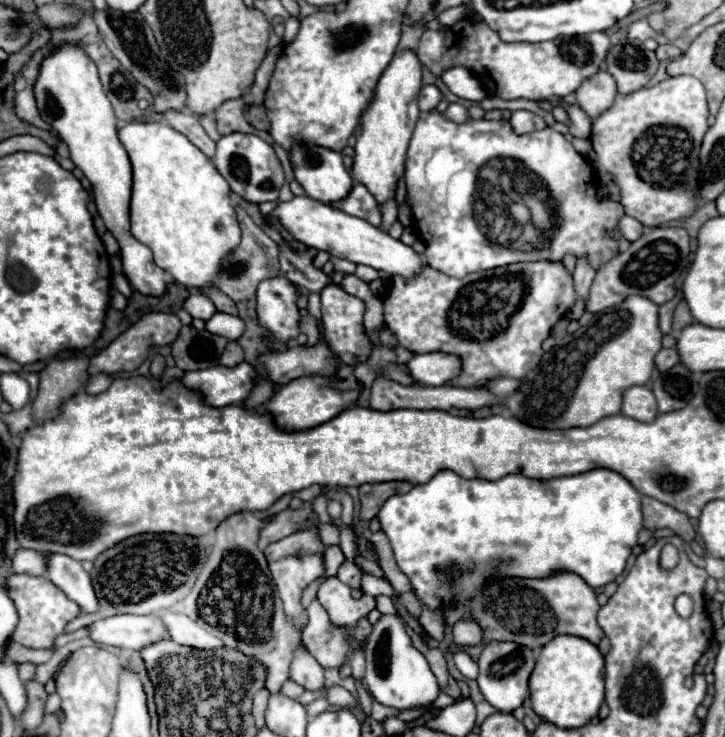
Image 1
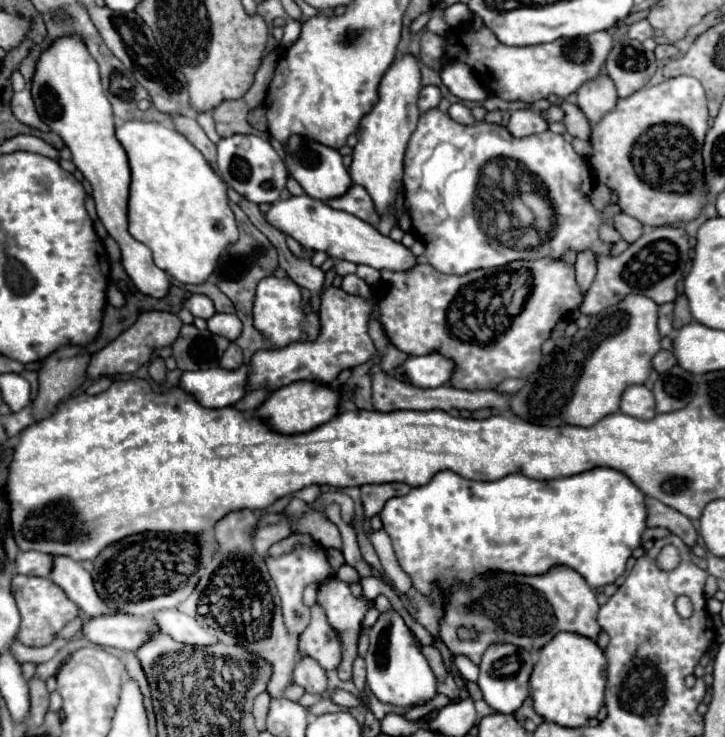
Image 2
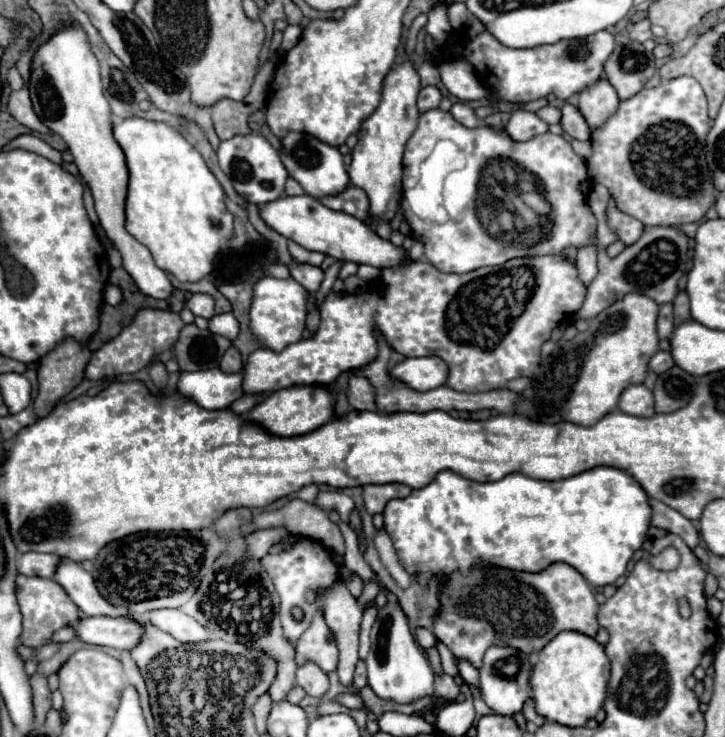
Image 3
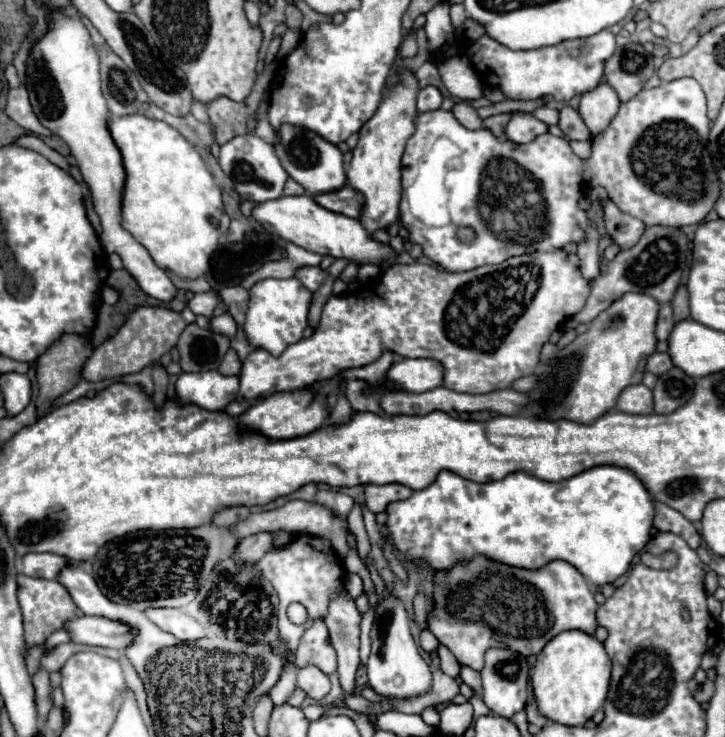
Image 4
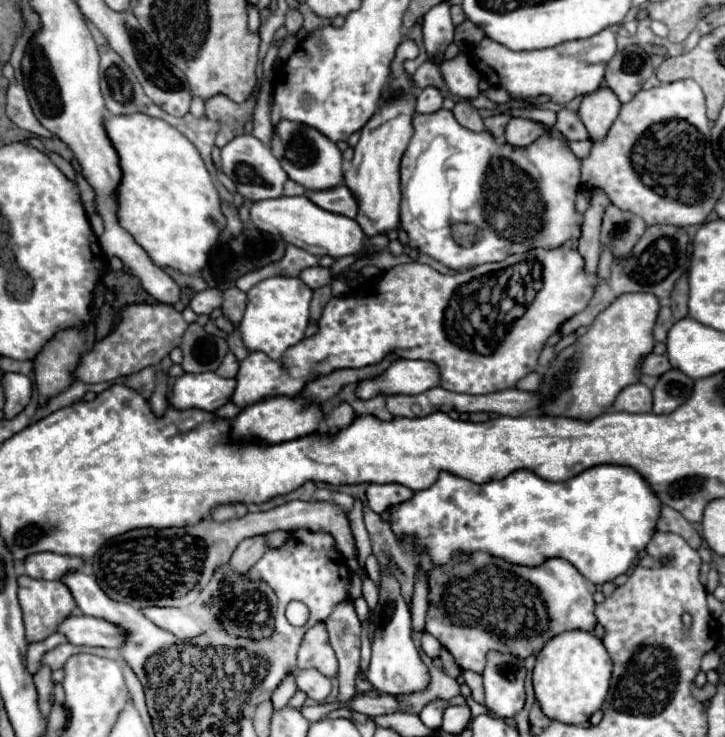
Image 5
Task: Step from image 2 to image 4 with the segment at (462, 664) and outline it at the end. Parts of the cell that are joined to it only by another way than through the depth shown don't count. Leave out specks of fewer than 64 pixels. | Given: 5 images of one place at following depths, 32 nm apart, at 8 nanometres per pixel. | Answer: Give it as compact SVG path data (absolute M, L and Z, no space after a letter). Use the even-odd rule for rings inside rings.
M462 666L460 670L460 678L474 690L474 696L482 696L482 688L480 688L480 674L468 666Z

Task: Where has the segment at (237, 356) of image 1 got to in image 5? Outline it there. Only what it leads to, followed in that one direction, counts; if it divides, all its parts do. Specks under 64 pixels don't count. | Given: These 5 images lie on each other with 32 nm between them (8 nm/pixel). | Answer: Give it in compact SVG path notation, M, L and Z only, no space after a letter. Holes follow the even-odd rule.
M228 352L226 358L222 360L222 364L220 364L220 368L218 368L216 372L218 372L222 378L234 378L236 372L238 372L238 368L240 368L240 364L238 364L236 356L234 356L232 352Z

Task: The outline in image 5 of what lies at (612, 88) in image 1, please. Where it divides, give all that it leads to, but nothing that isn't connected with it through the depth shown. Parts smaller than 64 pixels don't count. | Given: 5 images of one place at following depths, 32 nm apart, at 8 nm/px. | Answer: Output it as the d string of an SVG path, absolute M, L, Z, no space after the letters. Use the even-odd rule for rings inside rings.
M600 86L596 92L582 96L578 116L584 122L590 140L596 142L606 136L618 112L620 112L620 100L616 98L616 94L608 86Z

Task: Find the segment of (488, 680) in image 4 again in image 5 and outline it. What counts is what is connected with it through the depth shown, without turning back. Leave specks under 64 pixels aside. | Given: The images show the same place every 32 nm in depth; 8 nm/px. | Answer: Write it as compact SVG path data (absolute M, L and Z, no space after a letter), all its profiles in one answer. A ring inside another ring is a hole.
M488 652L484 678L484 704L500 718L514 718L526 702L526 666L522 658L506 652Z

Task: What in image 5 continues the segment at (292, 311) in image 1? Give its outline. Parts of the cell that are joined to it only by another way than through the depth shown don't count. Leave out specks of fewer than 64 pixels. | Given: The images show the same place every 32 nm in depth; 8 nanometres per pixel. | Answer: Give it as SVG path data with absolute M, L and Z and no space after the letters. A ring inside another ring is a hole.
M266 278L250 288L248 306L240 324L240 334L248 350L266 352L272 360L280 360L282 354L304 338L308 326L312 290L298 278Z

